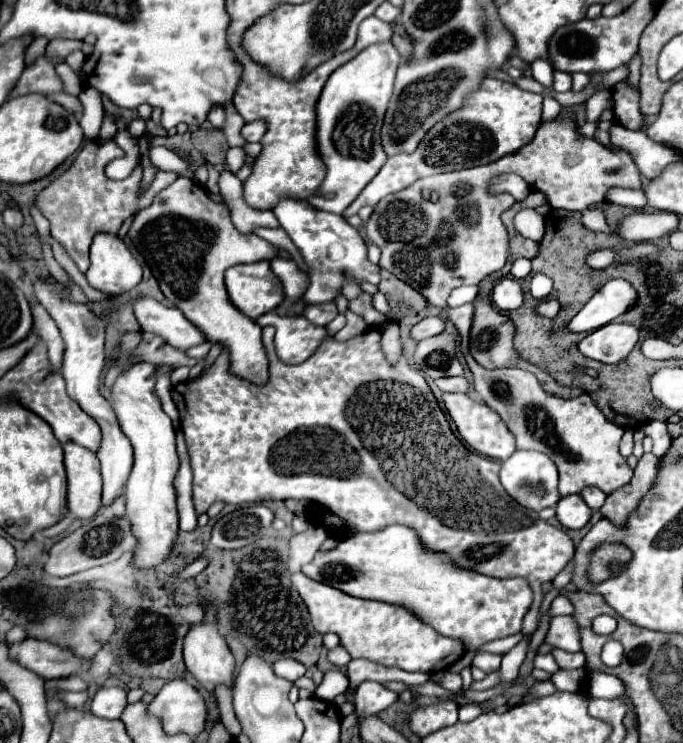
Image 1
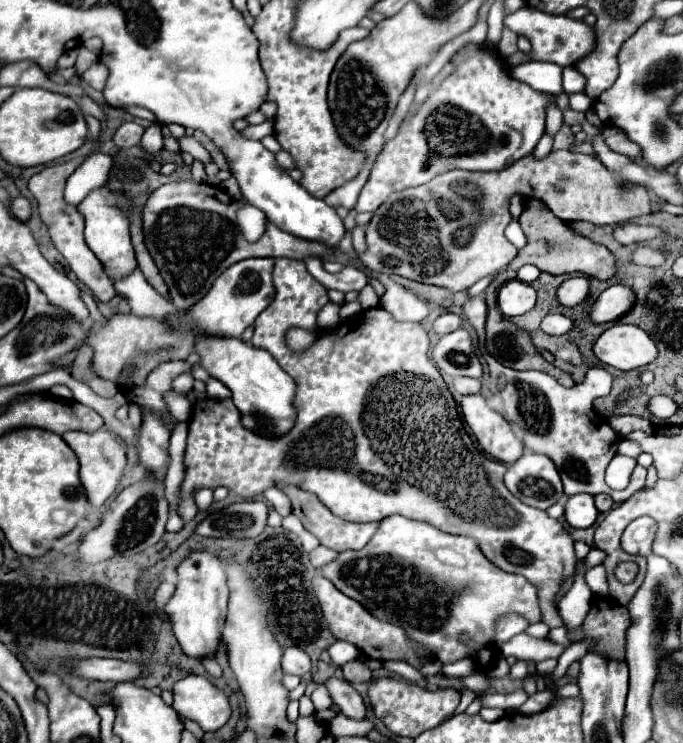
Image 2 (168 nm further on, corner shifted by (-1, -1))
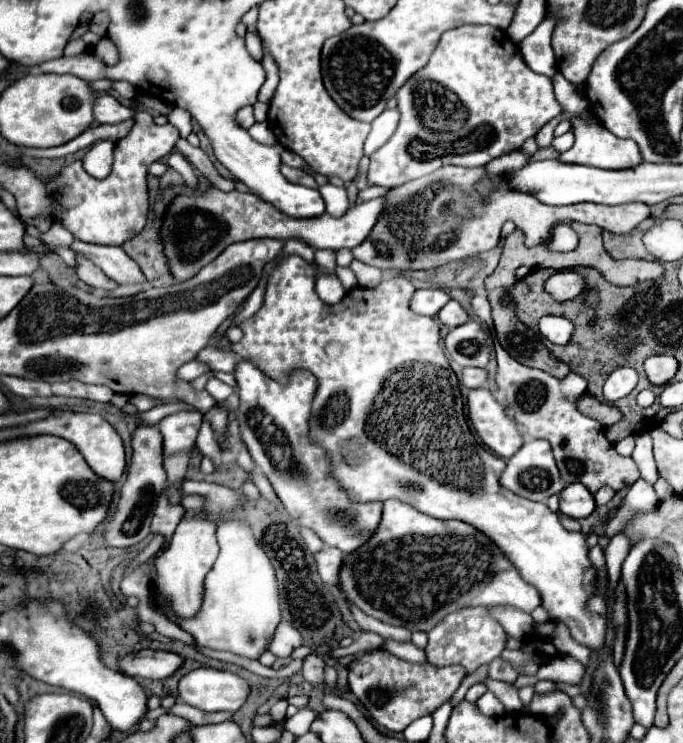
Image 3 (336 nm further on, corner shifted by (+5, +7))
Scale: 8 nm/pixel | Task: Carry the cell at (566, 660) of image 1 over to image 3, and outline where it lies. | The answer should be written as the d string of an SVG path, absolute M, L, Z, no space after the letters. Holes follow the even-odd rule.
M557 656L554 657L552 662L548 662L546 666L539 668L534 675L522 675L512 685L516 688L520 688L520 686L534 686L542 680L578 684L582 680L582 676L584 676L582 664L578 664L576 660L572 660L572 657L569 656Z

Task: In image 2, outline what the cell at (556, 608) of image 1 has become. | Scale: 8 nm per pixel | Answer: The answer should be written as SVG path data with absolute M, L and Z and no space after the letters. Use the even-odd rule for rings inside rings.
M578 560L576 564L576 576L574 576L574 584L572 588L562 596L558 608L560 608L560 616L564 618L564 624L568 630L580 626L592 606L592 592L584 580L584 560Z

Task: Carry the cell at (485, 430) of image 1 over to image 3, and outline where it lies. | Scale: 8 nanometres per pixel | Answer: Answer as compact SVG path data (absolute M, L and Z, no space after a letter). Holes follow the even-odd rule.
M488 388L468 392L468 414L482 442L500 458L514 456L524 444L516 424L506 416L504 406L492 398Z

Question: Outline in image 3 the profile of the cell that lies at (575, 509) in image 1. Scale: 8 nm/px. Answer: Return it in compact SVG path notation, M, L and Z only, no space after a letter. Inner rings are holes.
M568 484L560 492L560 514L570 516L570 518L588 518L594 510L594 496L584 484Z

